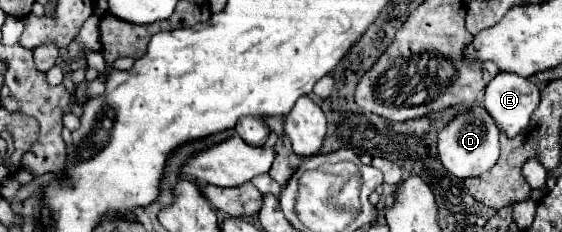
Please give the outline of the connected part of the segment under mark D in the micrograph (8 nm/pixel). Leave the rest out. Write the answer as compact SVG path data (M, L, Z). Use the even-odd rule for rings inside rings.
M472 106L470 112L454 116L440 132L438 132L438 156L442 166L452 172L456 178L470 178L480 176L482 172L490 170L498 156L500 156L500 142L498 142L498 128L484 106Z

